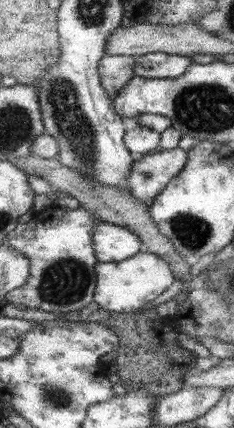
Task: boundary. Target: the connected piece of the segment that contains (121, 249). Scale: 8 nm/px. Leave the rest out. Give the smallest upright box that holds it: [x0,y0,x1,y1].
[93,221,143,263]

